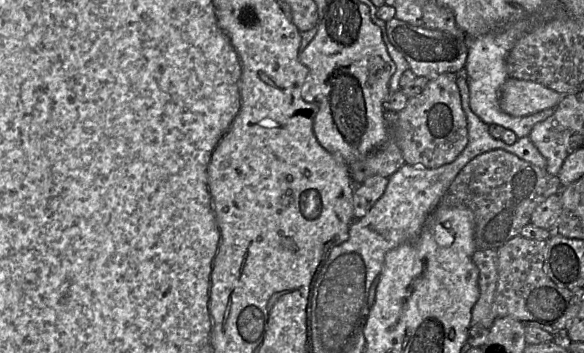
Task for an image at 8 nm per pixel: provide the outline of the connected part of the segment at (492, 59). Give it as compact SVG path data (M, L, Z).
M517 21L476 38L468 38L468 55L464 67L472 112L487 125L495 124L512 130L518 138L529 137L533 127L550 117L555 110L550 108L528 116L513 117L503 112L499 105L501 88L509 78L505 67L506 56L516 41L531 31L527 21Z

